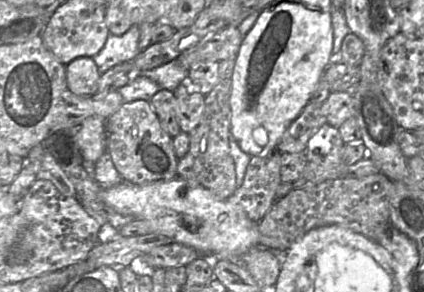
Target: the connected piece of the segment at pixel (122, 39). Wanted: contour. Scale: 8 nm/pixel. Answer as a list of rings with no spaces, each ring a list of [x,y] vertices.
[[[133,25],[121,36],[109,33],[103,48],[93,57],[99,73],[102,75],[118,64],[133,60],[140,52],[139,36],[138,25]]]

